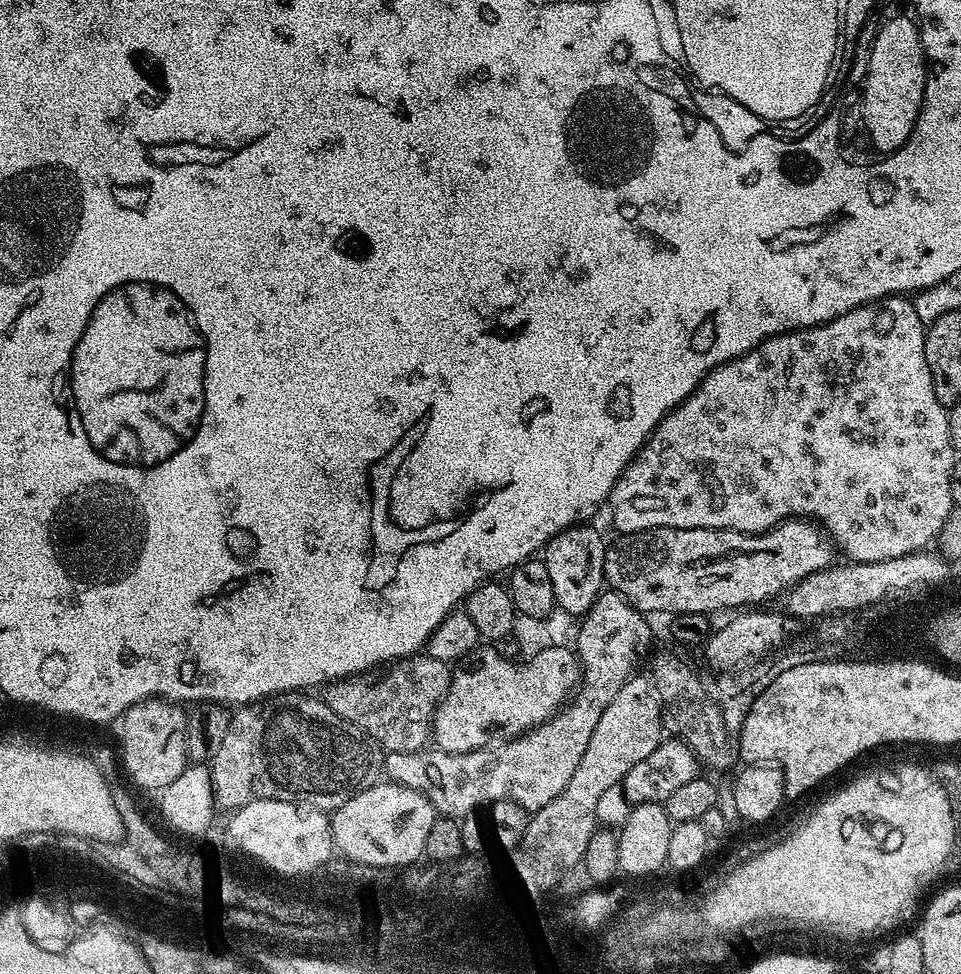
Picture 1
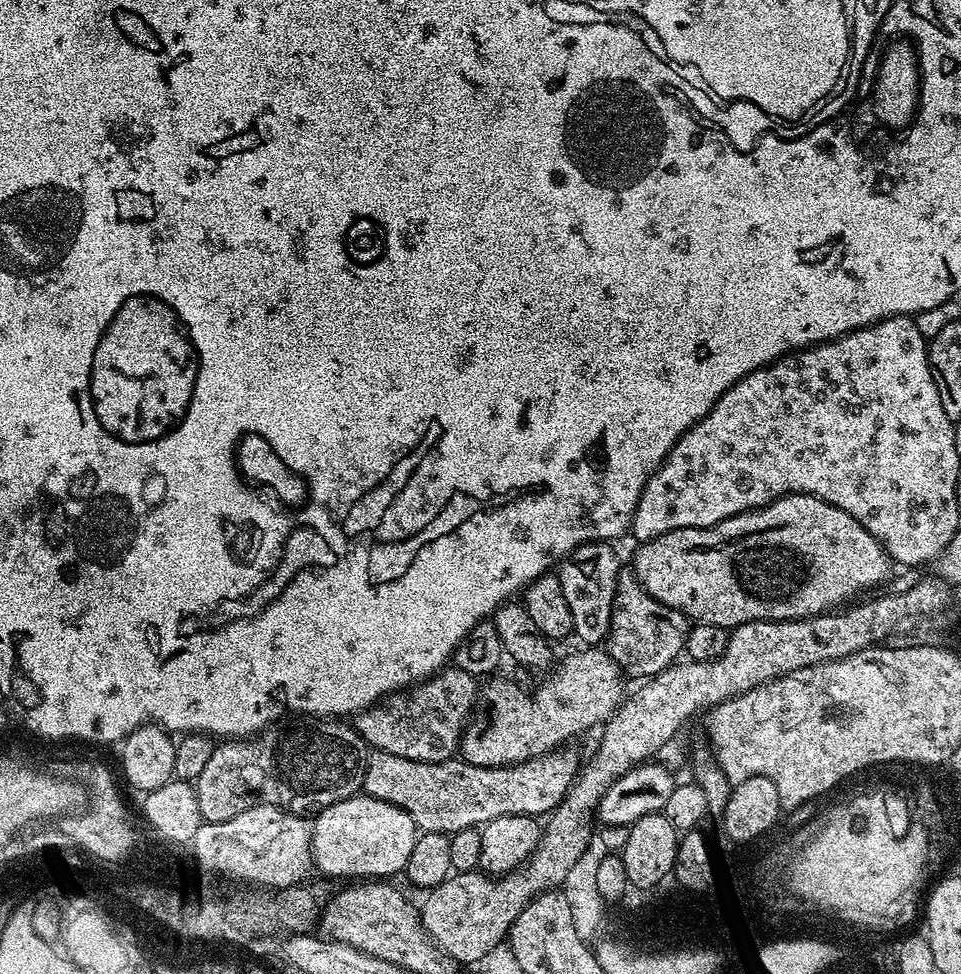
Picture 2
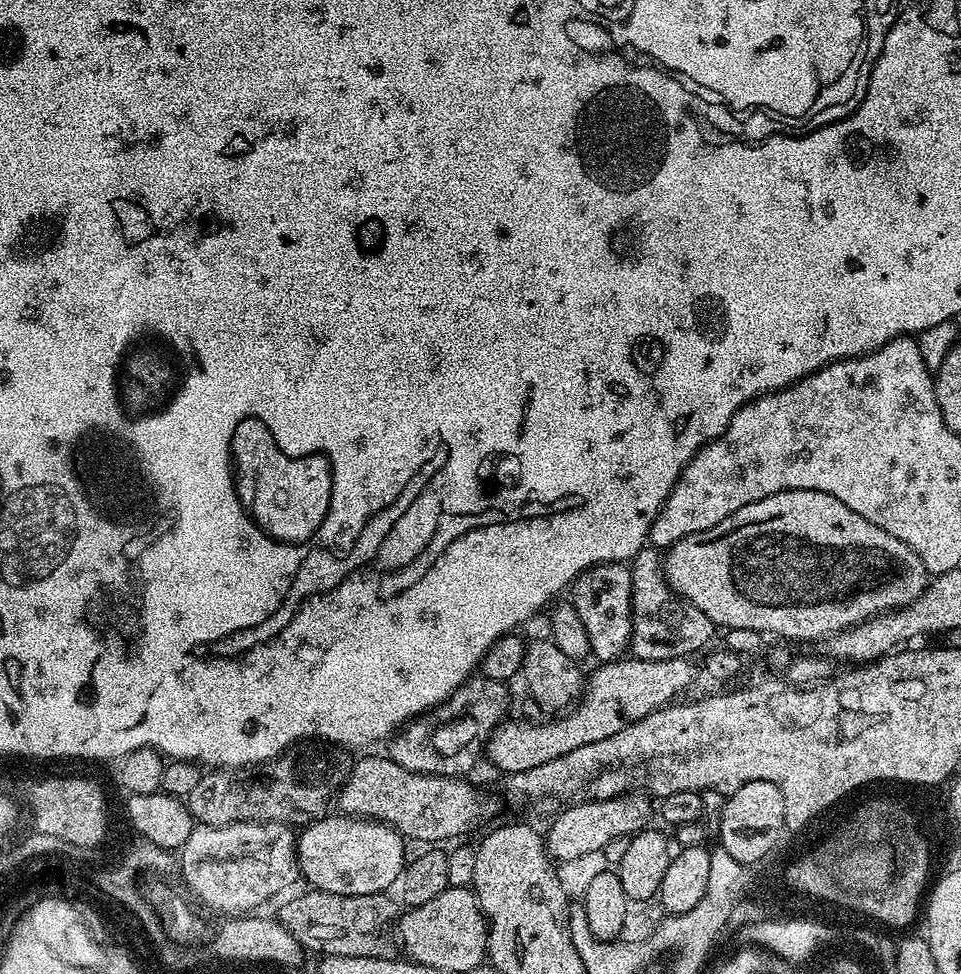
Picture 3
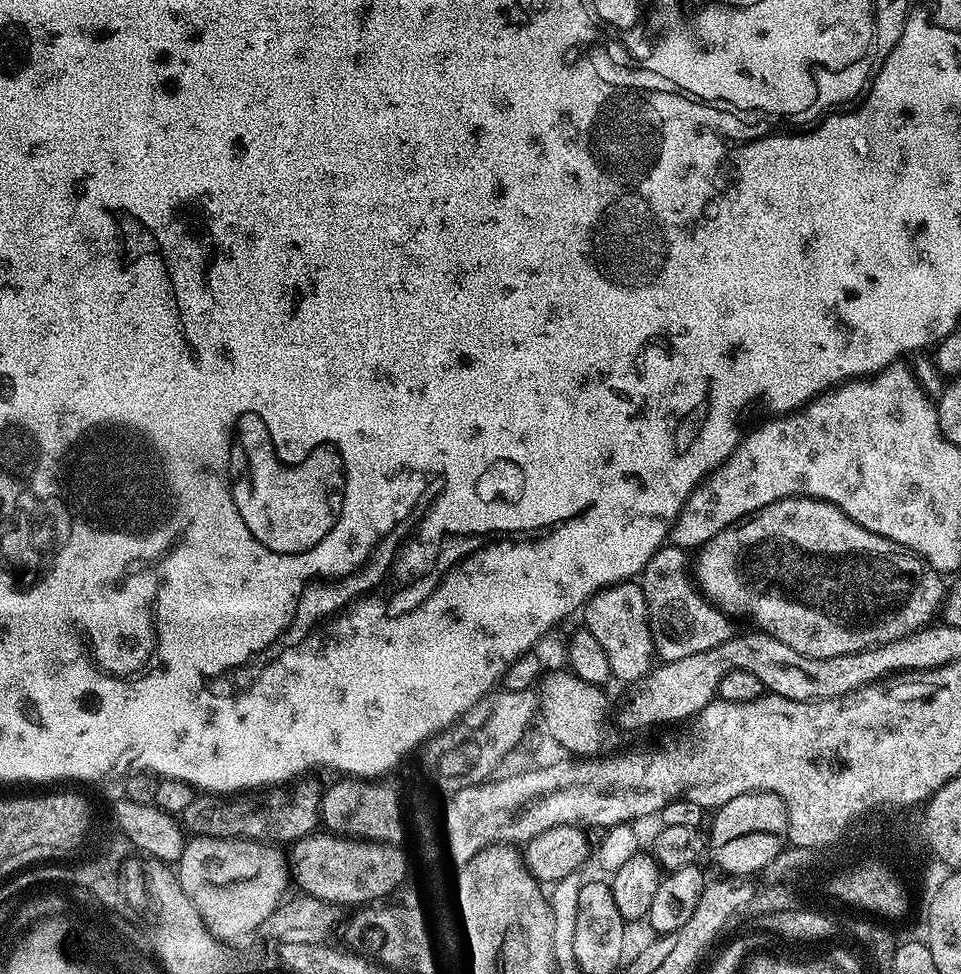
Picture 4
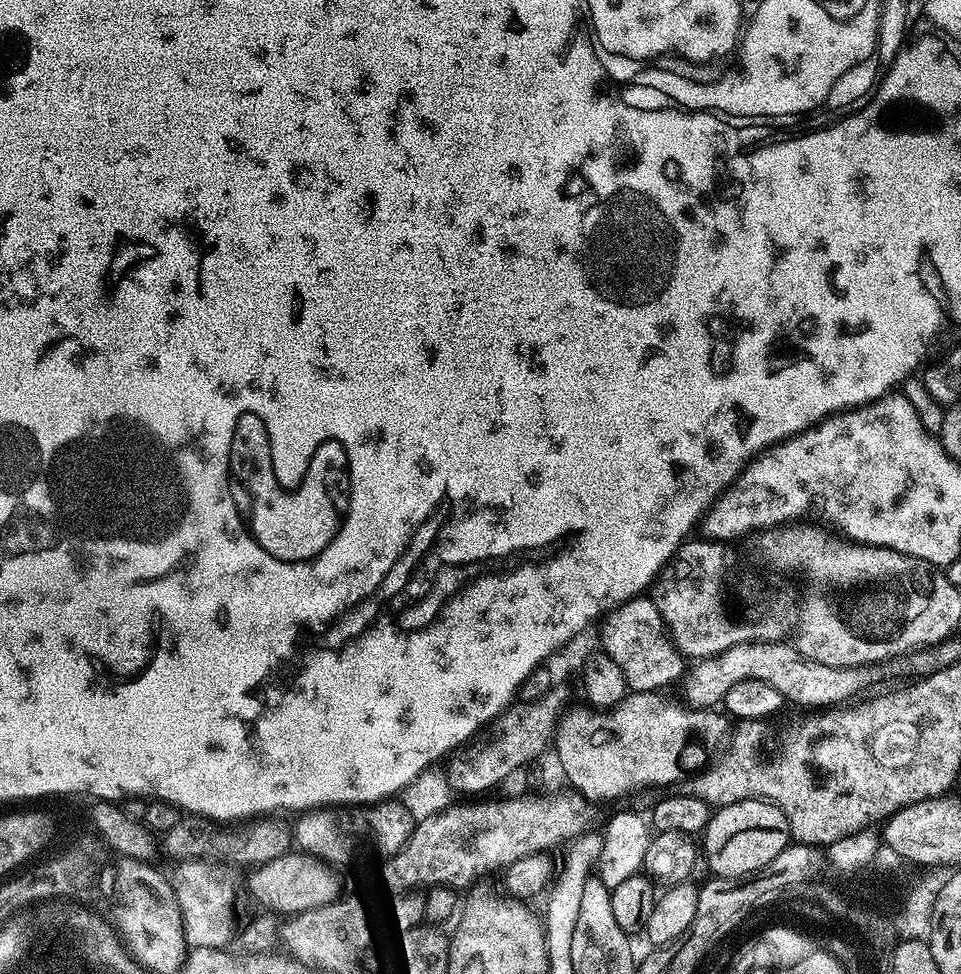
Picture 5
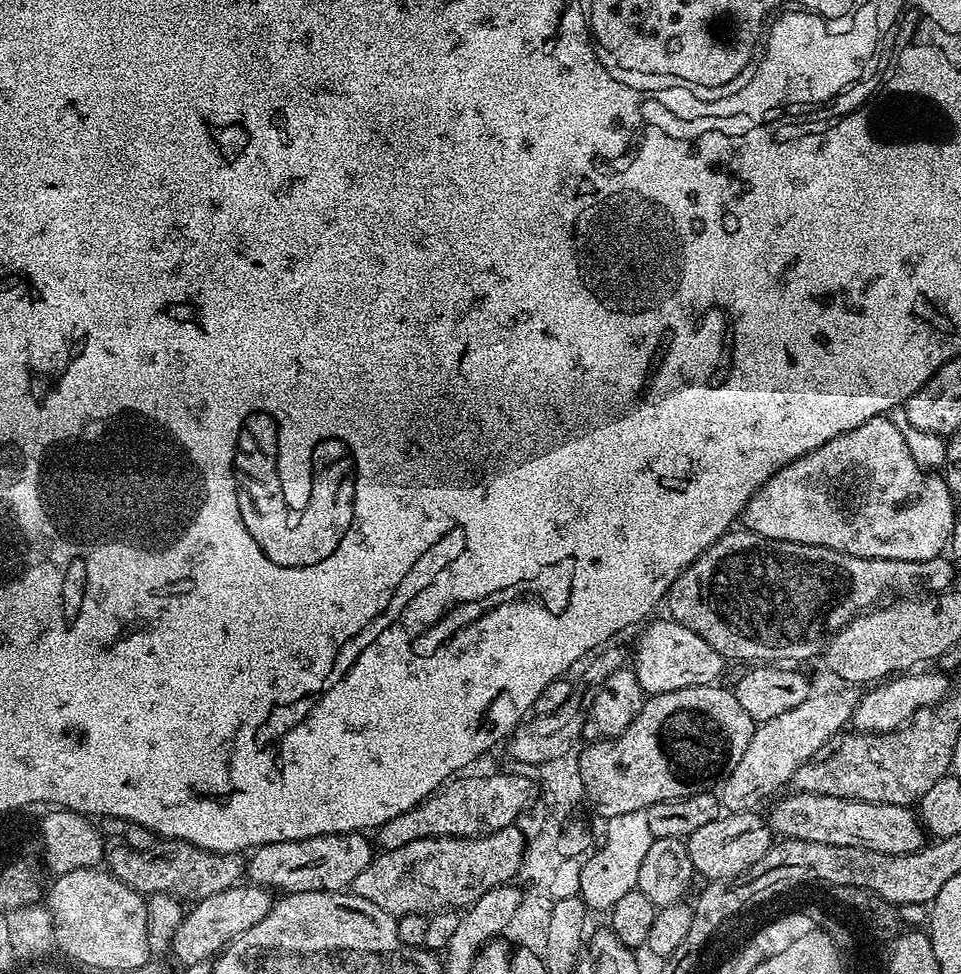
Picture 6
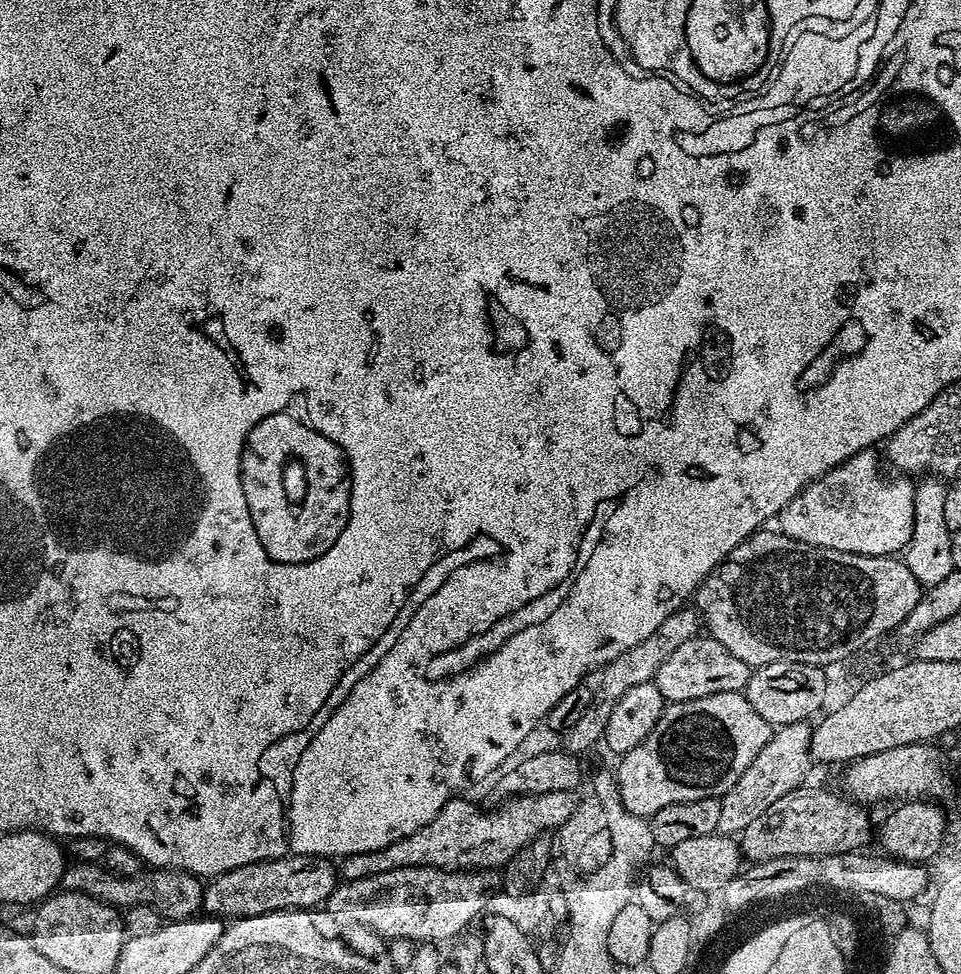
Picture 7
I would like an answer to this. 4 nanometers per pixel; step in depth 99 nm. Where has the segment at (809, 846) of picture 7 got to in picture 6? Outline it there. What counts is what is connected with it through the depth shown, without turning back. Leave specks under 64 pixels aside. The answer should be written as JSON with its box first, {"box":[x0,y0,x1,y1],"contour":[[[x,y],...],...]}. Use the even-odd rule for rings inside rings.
{"box":[772,792,926,854],"contour":[[[796,792],[772,808],[773,833],[789,840],[822,842],[830,846],[854,846],[882,854],[906,854],[925,847],[926,833],[919,815],[903,804],[875,804],[865,800],[847,800],[837,796],[815,796]]]}

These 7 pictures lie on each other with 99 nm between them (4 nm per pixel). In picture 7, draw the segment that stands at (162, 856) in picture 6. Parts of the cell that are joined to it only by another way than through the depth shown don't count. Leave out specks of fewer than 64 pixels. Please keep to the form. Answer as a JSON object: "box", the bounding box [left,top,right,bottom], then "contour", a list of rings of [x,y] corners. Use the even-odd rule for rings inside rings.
{"box":[59,864,205,921],"contour":[[[72,864],[65,867],[59,887],[66,892],[81,892],[90,898],[110,904],[117,910],[149,908],[161,921],[187,920],[195,917],[204,901],[205,881],[188,872],[178,872],[170,868],[144,870],[141,876],[115,876],[96,864]]]}

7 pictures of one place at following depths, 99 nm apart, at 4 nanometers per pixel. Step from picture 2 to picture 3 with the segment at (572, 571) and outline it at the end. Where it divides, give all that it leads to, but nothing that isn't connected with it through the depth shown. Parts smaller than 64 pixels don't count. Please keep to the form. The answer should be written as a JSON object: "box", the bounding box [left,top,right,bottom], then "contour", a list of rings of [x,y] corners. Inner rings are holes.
{"box":[570,562,632,662],"contour":[[[617,562],[614,564],[595,564],[594,567],[588,568],[579,576],[577,580],[570,586],[570,602],[574,606],[574,610],[578,612],[578,618],[582,620],[582,626],[586,628],[586,638],[590,638],[590,646],[592,647],[591,655],[597,656],[597,661],[600,662],[615,662],[629,651],[632,638],[632,569],[627,563]]]}

